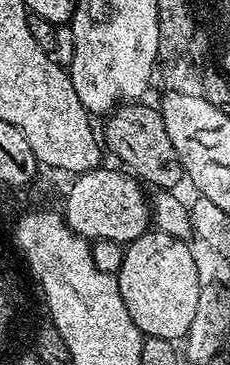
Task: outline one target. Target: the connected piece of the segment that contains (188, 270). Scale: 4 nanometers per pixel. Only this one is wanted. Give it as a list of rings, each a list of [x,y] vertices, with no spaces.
[[[148,230],[125,245],[124,262],[117,274],[118,289],[124,306],[128,306],[128,318],[136,322],[143,337],[178,342],[188,334],[204,286],[198,273],[198,260],[190,246],[185,240],[157,230]]]

